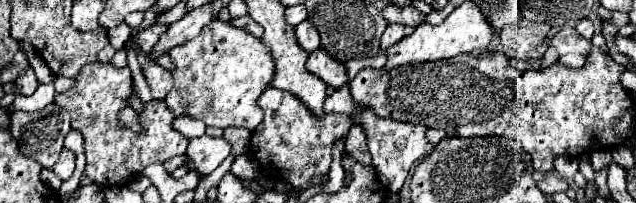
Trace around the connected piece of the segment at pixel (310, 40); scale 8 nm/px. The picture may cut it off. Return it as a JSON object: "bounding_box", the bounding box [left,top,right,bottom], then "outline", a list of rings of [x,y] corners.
{"bounding_box":[296,20,320,52],"outline":[[[304,20],[296,26],[296,38],[298,38],[298,44],[306,50],[306,52],[312,52],[312,50],[318,50],[320,48],[320,36],[316,32],[316,28]]]}

